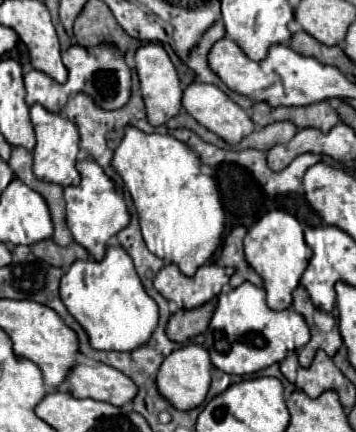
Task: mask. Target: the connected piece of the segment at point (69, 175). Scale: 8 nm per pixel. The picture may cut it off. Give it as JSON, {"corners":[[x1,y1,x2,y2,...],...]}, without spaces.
{"corners":[[42,105,30,107,30,121,36,131,36,147,34,147,34,175,46,183,58,183,62,187,78,185,80,175,76,171,76,155,78,155,78,129,72,121,62,115,46,111]]}

